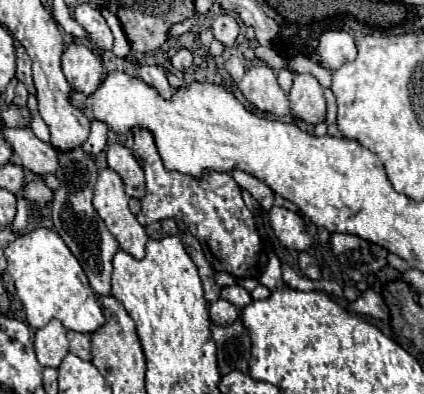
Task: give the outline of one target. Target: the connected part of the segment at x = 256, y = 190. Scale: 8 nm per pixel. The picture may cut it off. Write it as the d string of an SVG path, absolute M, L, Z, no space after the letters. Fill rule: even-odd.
M234 170L232 178L236 180L236 184L240 188L244 188L246 192L250 192L252 198L256 198L266 212L274 206L274 192L264 182L260 182L258 178L254 178L254 176L246 174L246 172L240 172L240 170Z

